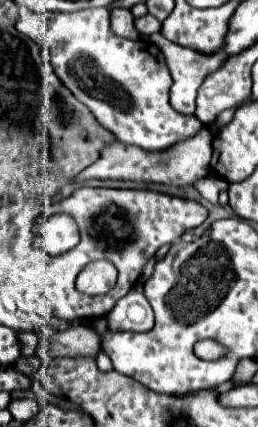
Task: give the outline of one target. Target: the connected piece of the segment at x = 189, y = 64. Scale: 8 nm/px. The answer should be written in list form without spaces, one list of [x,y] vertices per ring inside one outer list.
[[[162,33],[150,35],[150,41],[164,53],[168,69],[172,73],[172,107],[184,115],[194,115],[196,111],[196,93],[208,73],[214,73],[228,61],[228,53],[204,55],[188,47],[180,47],[168,41]]]

